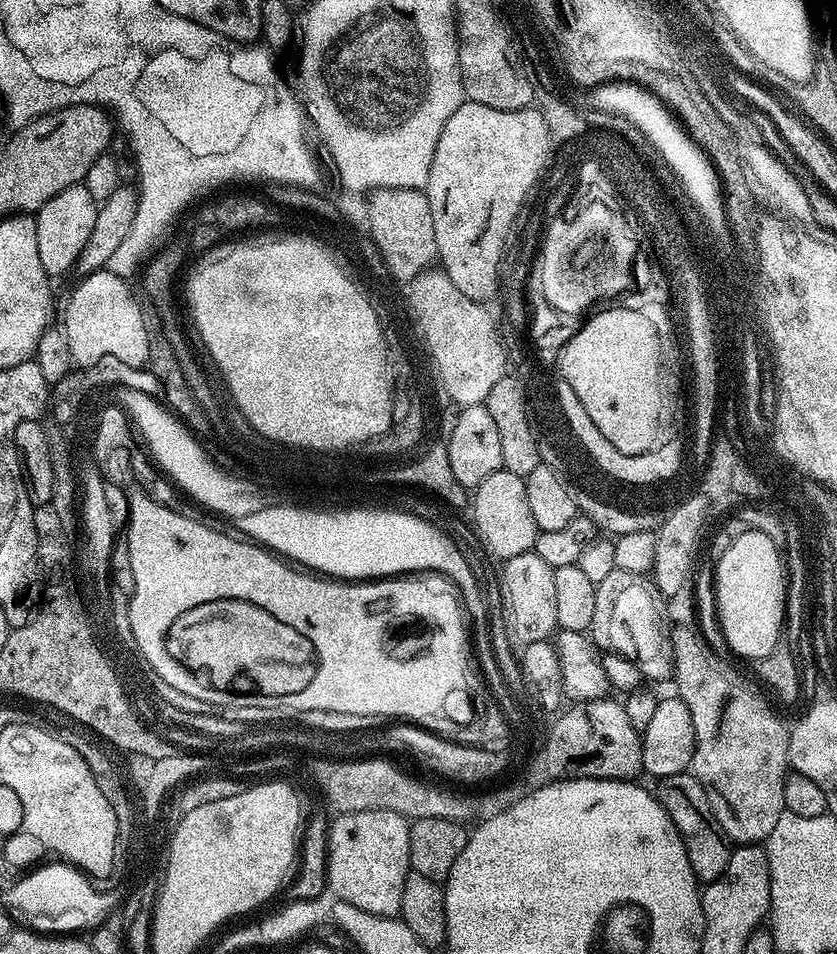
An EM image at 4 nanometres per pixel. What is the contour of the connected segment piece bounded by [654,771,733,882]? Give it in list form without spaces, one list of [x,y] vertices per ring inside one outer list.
[[[691,771],[659,777],[655,784],[654,795],[666,810],[666,814],[670,814],[670,818],[682,838],[697,881],[717,880],[730,862],[733,845],[730,843],[728,835],[722,830],[714,810],[710,806],[706,790],[696,781],[696,777],[692,775]]]

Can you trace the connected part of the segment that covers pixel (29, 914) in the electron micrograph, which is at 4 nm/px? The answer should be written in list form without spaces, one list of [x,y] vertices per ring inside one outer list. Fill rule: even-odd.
[[[60,863],[57,868],[37,867],[28,876],[20,876],[17,884],[13,883],[7,890],[12,894],[12,904],[15,904],[13,913],[24,915],[29,920],[33,929],[39,930],[44,934],[80,934],[80,931],[91,930],[104,923],[105,918],[102,916],[103,911],[114,902],[110,896],[97,896],[85,880],[80,880],[76,872],[68,872]]]

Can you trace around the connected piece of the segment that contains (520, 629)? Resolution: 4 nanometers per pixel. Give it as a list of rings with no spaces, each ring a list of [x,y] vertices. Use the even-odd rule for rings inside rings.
[[[533,550],[503,561],[498,579],[505,626],[511,639],[520,646],[549,639],[557,631],[558,618],[554,594],[554,568],[543,558],[538,558],[538,554]]]

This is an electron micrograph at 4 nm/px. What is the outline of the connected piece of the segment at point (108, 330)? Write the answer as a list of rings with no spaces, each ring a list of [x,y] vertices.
[[[107,270],[89,272],[72,292],[62,327],[70,342],[70,354],[77,365],[98,362],[103,356],[118,358],[134,368],[147,365],[148,338],[142,322],[140,300],[132,296],[129,281]]]

